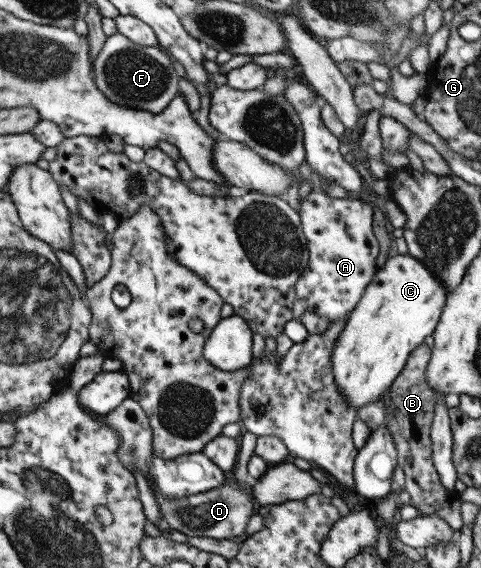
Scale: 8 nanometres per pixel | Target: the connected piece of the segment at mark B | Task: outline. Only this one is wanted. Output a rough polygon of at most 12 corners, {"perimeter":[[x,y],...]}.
{"perimeter":[[430,349],[409,354],[389,388],[384,425],[421,515],[462,526],[455,490],[431,458]]}

